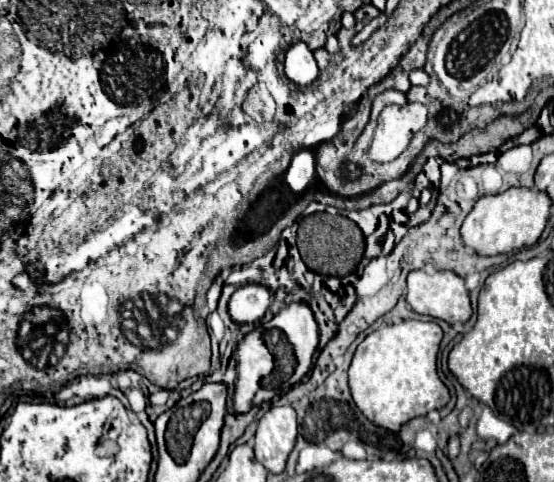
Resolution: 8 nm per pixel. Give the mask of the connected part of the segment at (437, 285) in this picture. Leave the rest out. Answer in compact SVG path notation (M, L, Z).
M415 269L407 277L407 303L413 311L421 315L429 315L433 319L443 319L447 323L465 323L471 317L471 299L469 291L465 287L465 279L459 277L455 271L435 271L425 273L421 269Z

